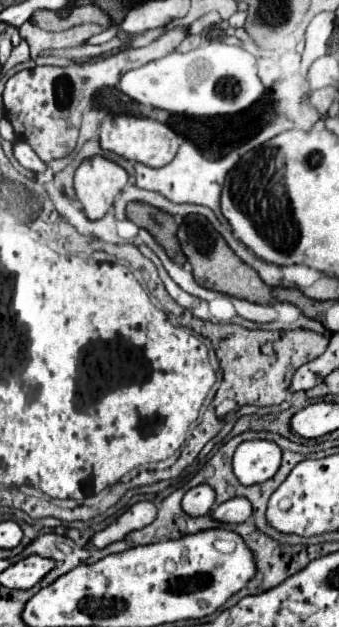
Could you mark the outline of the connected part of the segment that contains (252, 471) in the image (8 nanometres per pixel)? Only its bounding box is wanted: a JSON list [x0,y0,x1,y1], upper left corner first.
[233,441,281,485]

